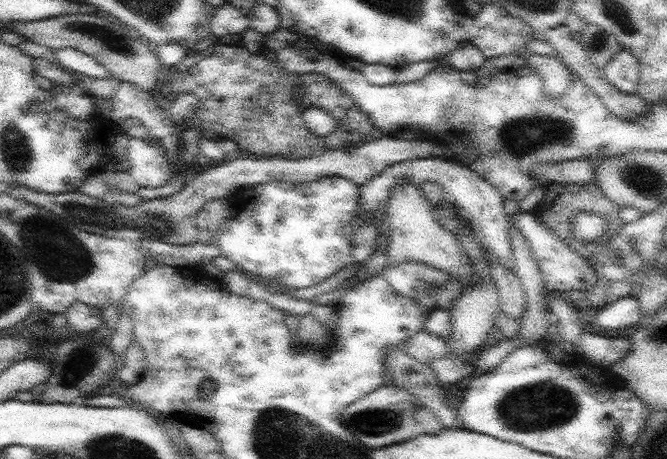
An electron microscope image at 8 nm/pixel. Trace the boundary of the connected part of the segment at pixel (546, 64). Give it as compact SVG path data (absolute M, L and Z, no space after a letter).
M530 55L525 60L527 60L526 65L542 77L543 94L556 98L557 101L558 96L567 93L574 72L560 57Z

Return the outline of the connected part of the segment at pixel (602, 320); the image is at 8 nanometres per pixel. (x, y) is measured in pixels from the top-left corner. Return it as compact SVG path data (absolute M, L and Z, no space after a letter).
M633 295L619 298L613 303L608 304L601 311L598 311L598 318L594 318L596 325L606 328L606 330L624 330L634 326L643 316L639 307L639 302Z

